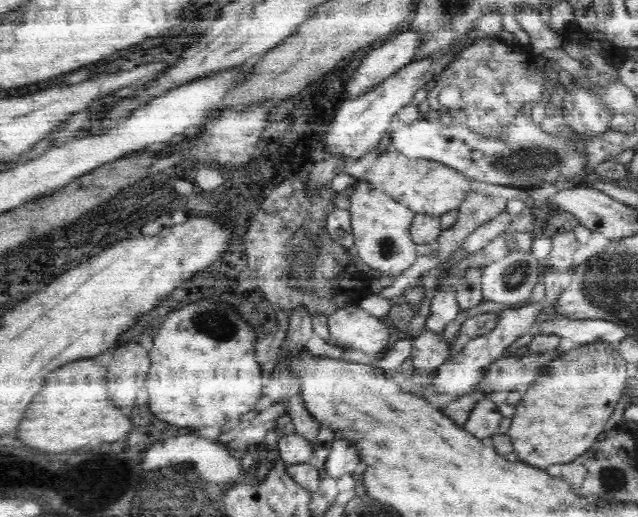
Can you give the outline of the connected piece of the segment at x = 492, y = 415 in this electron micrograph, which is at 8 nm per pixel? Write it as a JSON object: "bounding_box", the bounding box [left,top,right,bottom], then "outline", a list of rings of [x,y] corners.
{"bounding_box":[463,397,503,439],"outline":[[[489,397],[478,400],[465,421],[463,428],[474,437],[482,439],[492,437],[498,431],[503,416],[497,406]]]}

